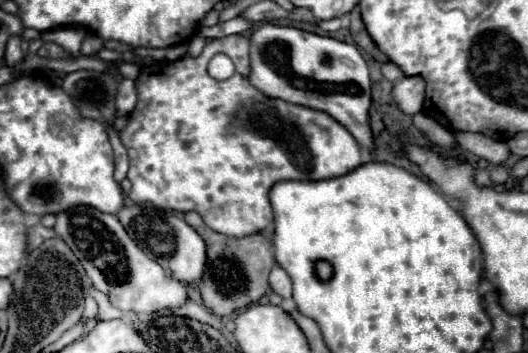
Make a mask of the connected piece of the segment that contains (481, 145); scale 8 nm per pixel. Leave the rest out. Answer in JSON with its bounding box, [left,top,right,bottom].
[453,132,509,164]

